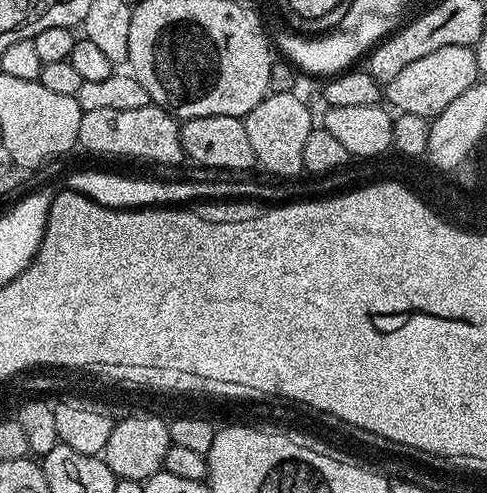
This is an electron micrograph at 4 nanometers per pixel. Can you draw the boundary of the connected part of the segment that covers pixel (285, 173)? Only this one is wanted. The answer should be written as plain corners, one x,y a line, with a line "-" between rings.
268,92
266,97
242,118
245,135
253,147
253,155
260,166
264,165
275,177
295,177
304,172
305,139
309,139
313,122
311,109
298,97
298,92

